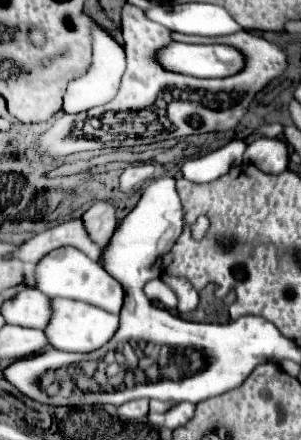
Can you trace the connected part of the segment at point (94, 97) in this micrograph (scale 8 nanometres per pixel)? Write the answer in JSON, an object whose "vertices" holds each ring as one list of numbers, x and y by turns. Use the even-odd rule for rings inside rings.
{"vertices":[[97,22,91,24,91,36,93,36,93,62,83,76,79,76,77,80,71,80,67,84,67,90,63,96,63,110,67,110,69,114,85,112,85,110,91,110,95,106,109,102,115,96,115,92,119,88,119,80,125,72,125,50,123,50,123,46]]}

